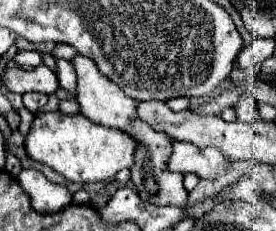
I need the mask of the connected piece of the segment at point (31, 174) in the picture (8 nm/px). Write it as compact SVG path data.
M23 169L17 179L29 195L32 207L40 213L55 213L72 203L72 195L64 185L50 183L36 169Z

